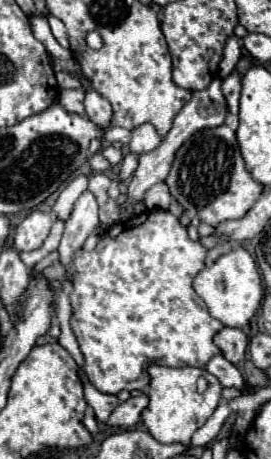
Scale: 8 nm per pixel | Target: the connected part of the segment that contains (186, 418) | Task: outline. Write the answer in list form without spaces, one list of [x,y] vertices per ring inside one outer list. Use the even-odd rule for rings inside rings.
[[[152,363],[148,367],[150,373],[150,385],[148,385],[148,407],[142,411],[142,423],[152,433],[152,437],[160,443],[190,443],[190,437],[206,423],[206,419],[214,413],[220,401],[222,385],[220,381],[210,375],[206,369],[196,367],[162,367]],[[200,377],[206,377],[210,381],[210,387],[206,391],[198,391],[196,383]]]

